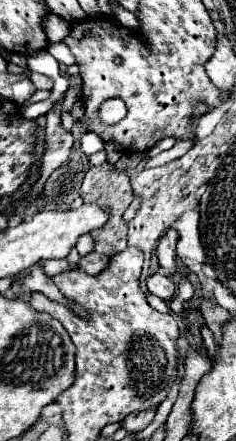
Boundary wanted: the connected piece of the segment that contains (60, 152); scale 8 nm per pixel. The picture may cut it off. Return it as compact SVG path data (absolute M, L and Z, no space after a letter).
M57 103L49 113L47 113L47 125L45 125L45 139L47 139L47 151L42 156L38 165L41 176L39 183L32 187L30 199L35 198L38 194L42 193L43 187L49 175L59 167L69 157L74 144L74 137L71 131L65 131L61 125L61 105Z

